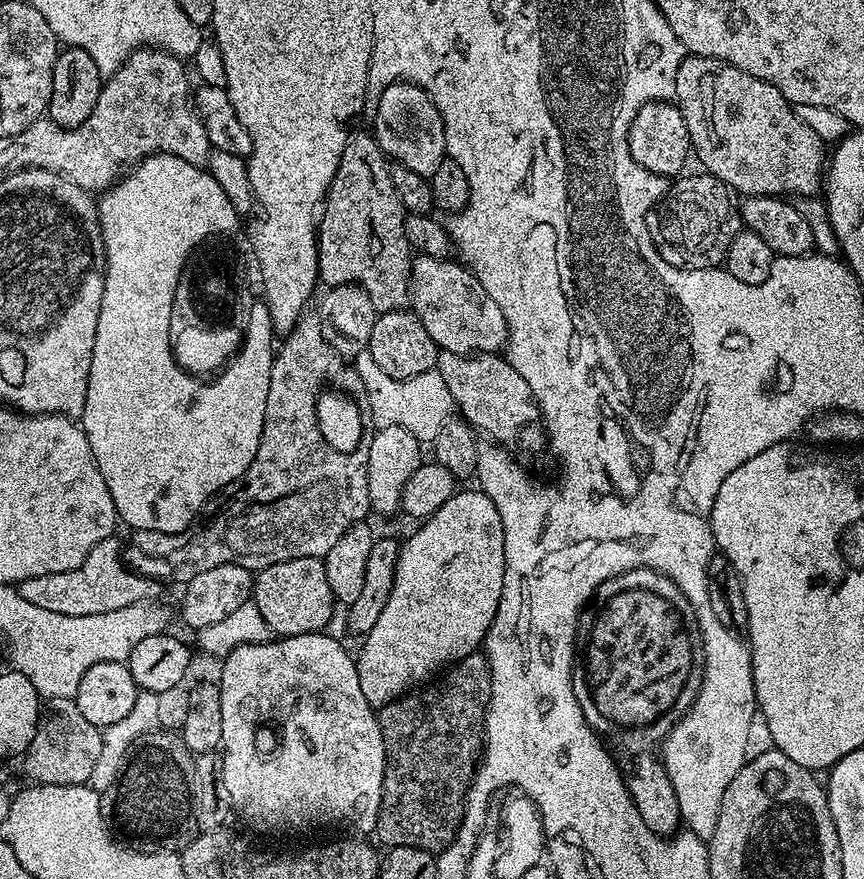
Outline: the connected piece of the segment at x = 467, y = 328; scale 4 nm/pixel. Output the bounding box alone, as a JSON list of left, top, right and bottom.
[410,255,508,356]

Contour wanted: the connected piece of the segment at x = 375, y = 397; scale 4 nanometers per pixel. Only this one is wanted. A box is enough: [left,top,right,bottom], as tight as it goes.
[354,362,454,442]

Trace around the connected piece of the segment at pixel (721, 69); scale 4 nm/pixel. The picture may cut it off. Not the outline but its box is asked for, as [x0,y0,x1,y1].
[674,54,826,198]

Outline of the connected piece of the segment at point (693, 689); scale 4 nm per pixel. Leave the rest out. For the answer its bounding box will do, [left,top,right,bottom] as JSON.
[572,568,704,838]

